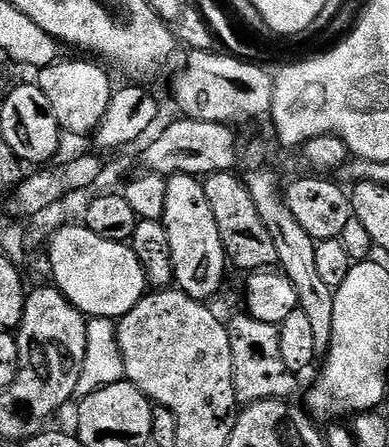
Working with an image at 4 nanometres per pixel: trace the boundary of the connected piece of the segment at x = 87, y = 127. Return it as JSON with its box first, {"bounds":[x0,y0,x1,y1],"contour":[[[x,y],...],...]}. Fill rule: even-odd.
{"bounds":[37,60,113,137],"contour":[[[66,60],[47,65],[38,73],[37,83],[45,90],[45,98],[53,102],[53,114],[57,114],[57,122],[64,133],[72,132],[75,136],[90,137],[99,127],[101,118],[109,110],[113,87],[107,72],[90,64],[87,60]]]}

